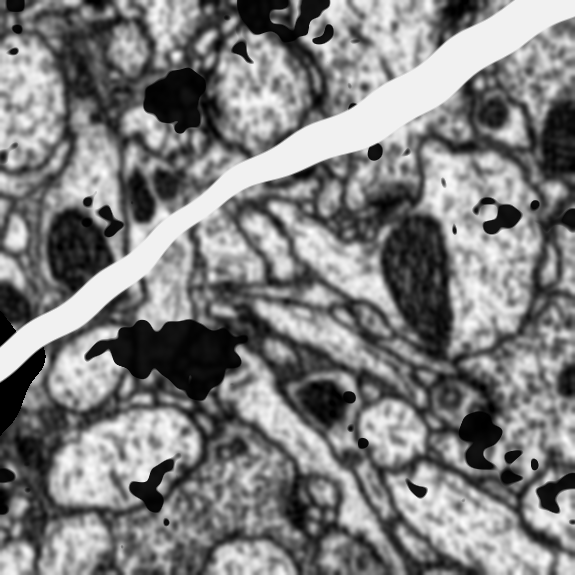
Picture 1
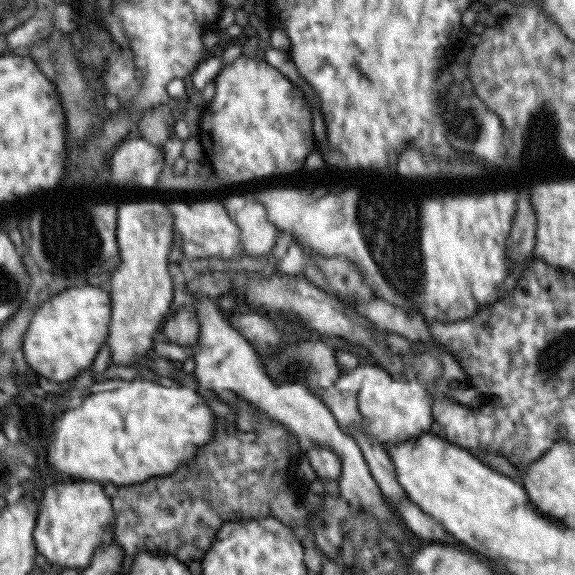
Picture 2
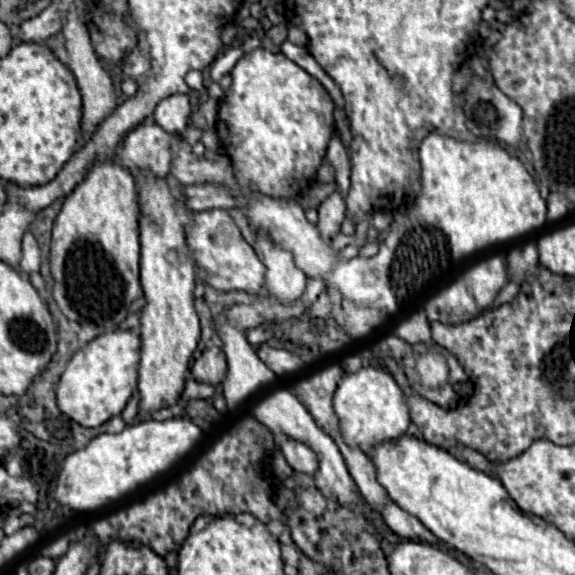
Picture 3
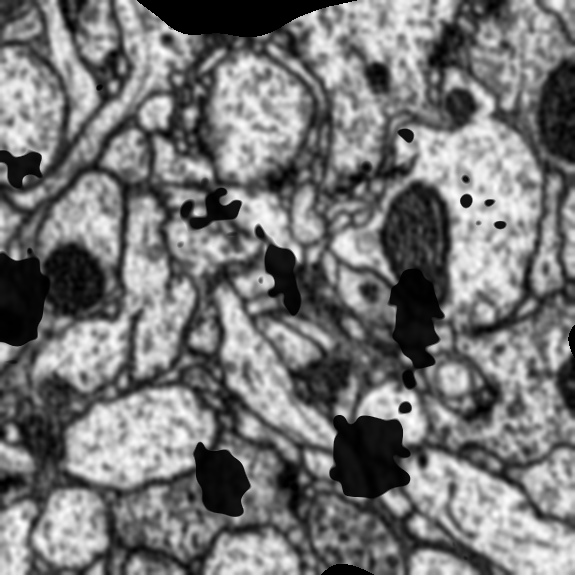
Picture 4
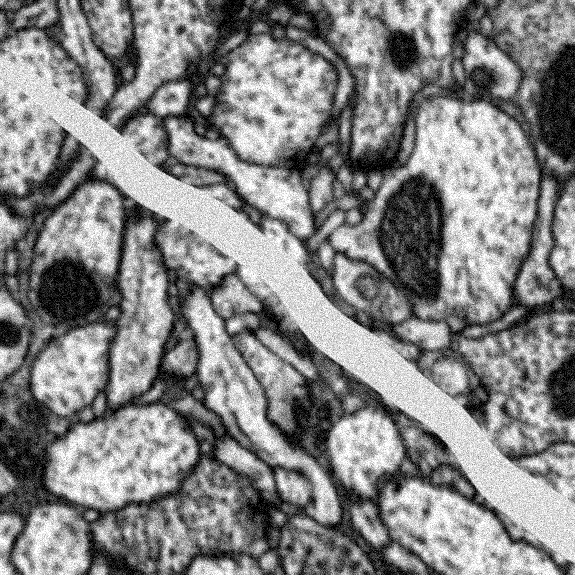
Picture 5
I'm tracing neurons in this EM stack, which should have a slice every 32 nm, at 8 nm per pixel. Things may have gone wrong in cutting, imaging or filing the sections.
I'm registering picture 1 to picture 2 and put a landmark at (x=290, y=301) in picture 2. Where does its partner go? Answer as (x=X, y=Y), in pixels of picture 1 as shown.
(x=313, y=332)

